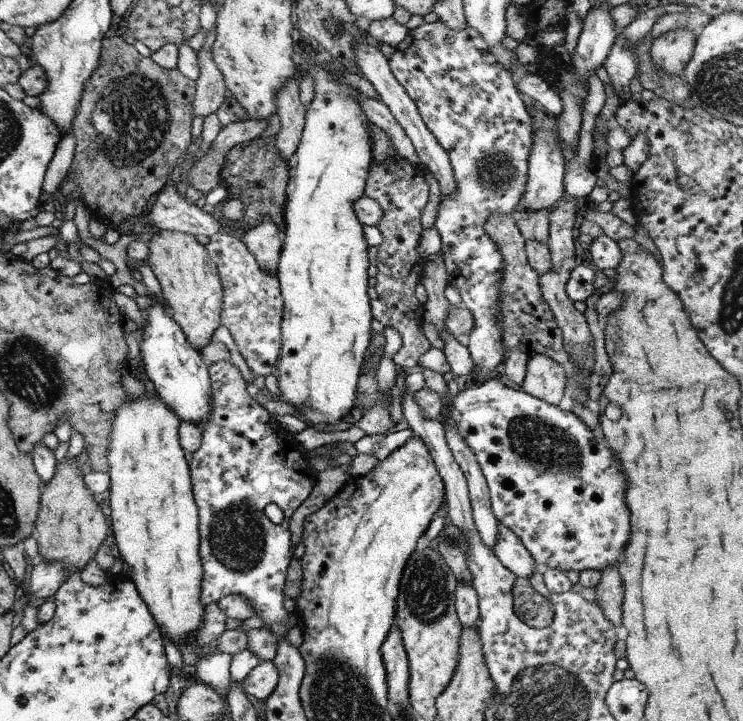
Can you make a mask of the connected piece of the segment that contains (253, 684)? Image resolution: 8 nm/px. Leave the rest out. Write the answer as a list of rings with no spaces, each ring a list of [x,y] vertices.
[[[260,661],[241,682],[250,696],[266,701],[279,681],[279,672],[273,661]]]

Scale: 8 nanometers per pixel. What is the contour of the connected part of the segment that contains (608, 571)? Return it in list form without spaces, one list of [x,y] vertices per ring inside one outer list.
[[[617,567],[605,568],[600,582],[595,586],[595,602],[601,608],[606,619],[608,619],[614,628],[622,626],[623,617],[623,598],[625,588]]]

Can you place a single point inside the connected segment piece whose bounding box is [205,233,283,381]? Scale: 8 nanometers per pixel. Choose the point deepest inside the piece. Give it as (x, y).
(252, 309)

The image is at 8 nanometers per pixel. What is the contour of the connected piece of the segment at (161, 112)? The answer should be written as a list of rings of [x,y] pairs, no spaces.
[[[104,37],[101,42],[101,47],[102,50],[99,56],[98,66],[85,84],[83,98],[79,104],[80,112],[75,114],[73,125],[71,126],[77,144],[75,148],[75,157],[71,164],[71,170],[69,171],[69,173],[72,173],[72,178],[69,178],[69,174],[67,175],[67,178],[62,182],[62,186],[60,186],[56,198],[58,201],[61,201],[68,194],[75,195],[77,198],[82,198],[88,205],[87,207],[92,216],[94,215],[96,218],[99,218],[108,227],[120,230],[121,224],[124,221],[130,223],[132,218],[141,217],[144,214],[144,208],[146,208],[148,200],[163,189],[165,182],[170,178],[171,172],[181,161],[181,159],[179,159],[180,156],[187,152],[188,146],[190,146],[190,143],[192,142],[190,129],[192,126],[192,119],[195,117],[195,114],[193,113],[193,102],[197,86],[196,81],[190,80],[187,76],[184,76],[177,68],[167,69],[160,67],[160,65],[152,61],[150,57],[140,55],[140,53],[136,51],[134,45],[129,45],[122,37]]]

